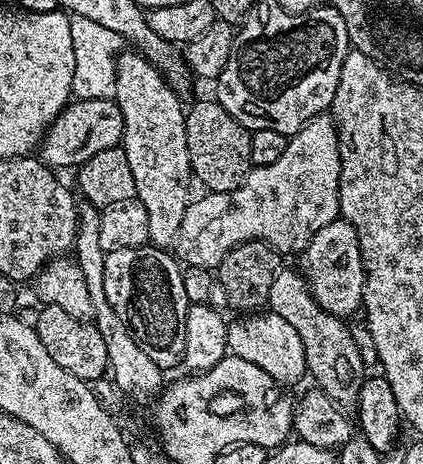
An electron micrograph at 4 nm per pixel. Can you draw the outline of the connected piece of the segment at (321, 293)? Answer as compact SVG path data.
M336 218L329 222L309 242L309 246L301 253L303 266L301 272L306 277L315 300L329 314L340 318L348 318L363 307L363 287L365 286L365 270L361 258L361 246L357 238L357 230L347 220Z

